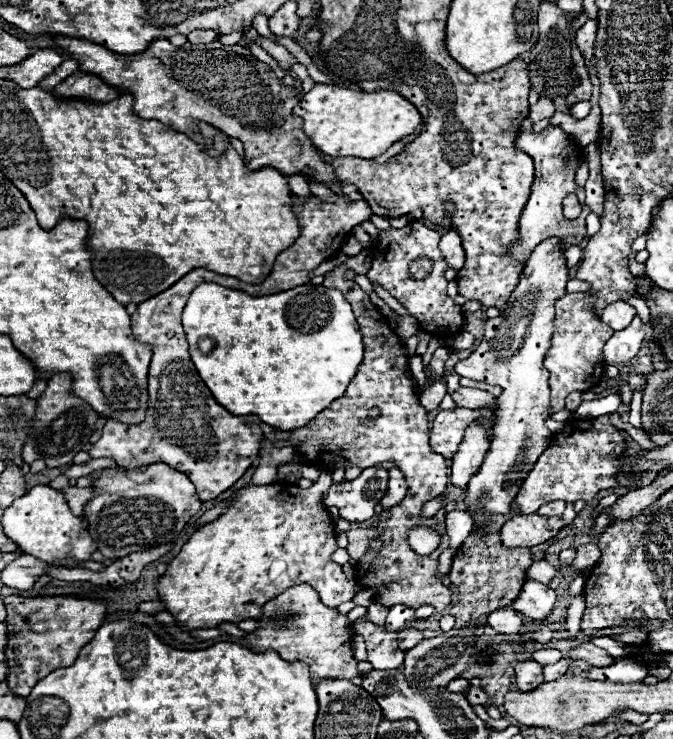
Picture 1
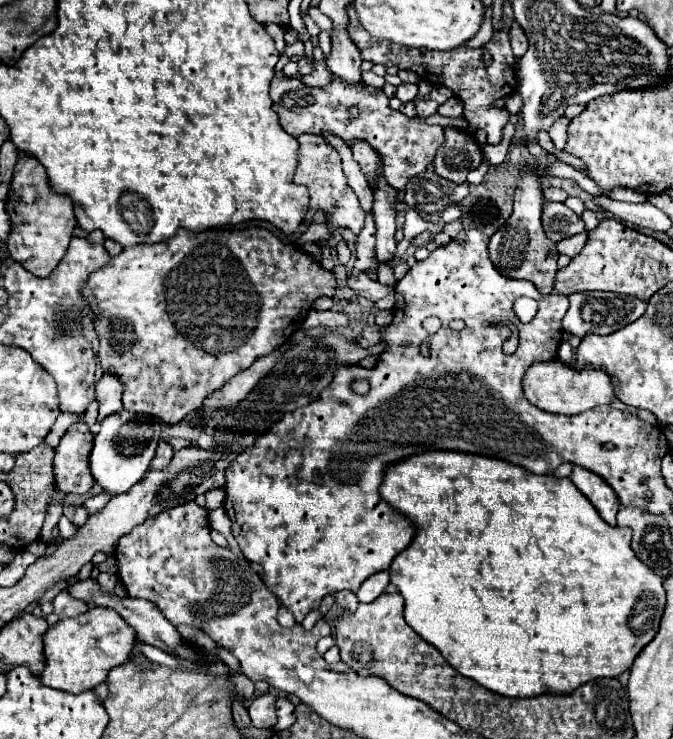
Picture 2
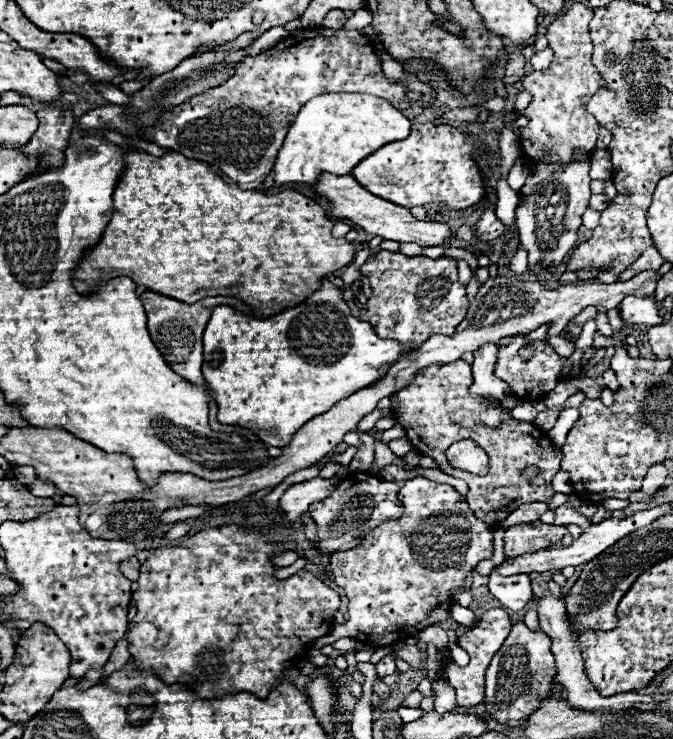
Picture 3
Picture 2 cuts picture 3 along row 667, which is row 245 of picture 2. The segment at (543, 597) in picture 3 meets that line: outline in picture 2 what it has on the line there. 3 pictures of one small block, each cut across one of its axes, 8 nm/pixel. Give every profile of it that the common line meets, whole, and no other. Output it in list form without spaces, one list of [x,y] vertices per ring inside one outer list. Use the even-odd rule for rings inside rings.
[[[586,232],[584,234],[576,234],[572,238],[564,238],[556,246],[558,246],[560,254],[566,254],[566,256],[574,258],[576,254],[580,254],[580,250],[584,248],[584,244],[586,244]]]

